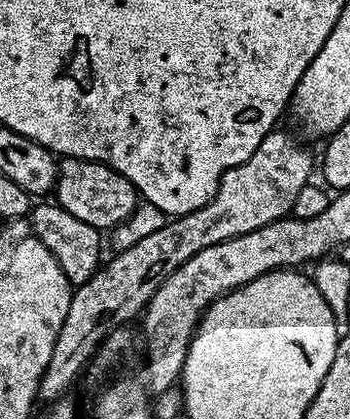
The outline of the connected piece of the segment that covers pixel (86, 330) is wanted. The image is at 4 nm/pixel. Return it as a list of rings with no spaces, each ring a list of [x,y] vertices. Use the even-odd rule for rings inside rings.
[[[273,130],[263,139],[261,146],[253,150],[248,160],[223,175],[217,186],[217,194],[213,194],[213,198],[205,202],[201,210],[193,210],[184,216],[168,219],[161,226],[161,230],[153,230],[153,234],[141,238],[137,246],[116,251],[115,257],[111,261],[108,259],[99,271],[93,274],[93,278],[89,278],[89,282],[78,285],[72,291],[69,314],[65,314],[65,322],[61,322],[61,334],[57,334],[57,342],[53,342],[53,358],[49,358],[49,366],[45,366],[45,374],[39,383],[40,401],[54,402],[60,399],[66,393],[63,391],[78,378],[79,372],[81,376],[85,365],[95,355],[103,339],[115,328],[122,328],[131,322],[127,320],[133,319],[134,316],[136,319],[153,298],[161,282],[165,282],[165,278],[169,278],[169,274],[173,274],[177,266],[189,262],[193,254],[205,250],[205,246],[217,246],[217,242],[225,242],[229,238],[237,238],[241,234],[261,230],[261,226],[269,226],[273,222],[291,216],[291,207],[293,202],[297,202],[297,194],[301,194],[303,187],[312,179],[311,152],[305,145],[298,144],[289,133],[279,131]]]

